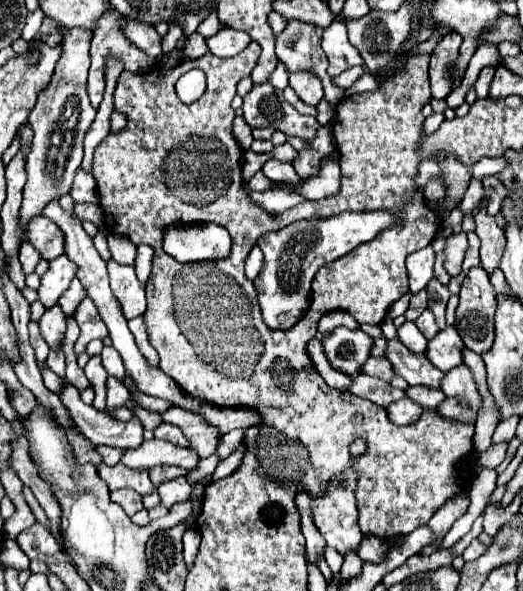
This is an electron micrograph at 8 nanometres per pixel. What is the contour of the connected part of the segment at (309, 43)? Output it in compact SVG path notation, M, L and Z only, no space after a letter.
M289 19L283 33L277 37L277 55L287 71L313 71L325 89L325 99L335 107L343 99L343 89L335 87L327 75L327 57L321 49L321 27Z

